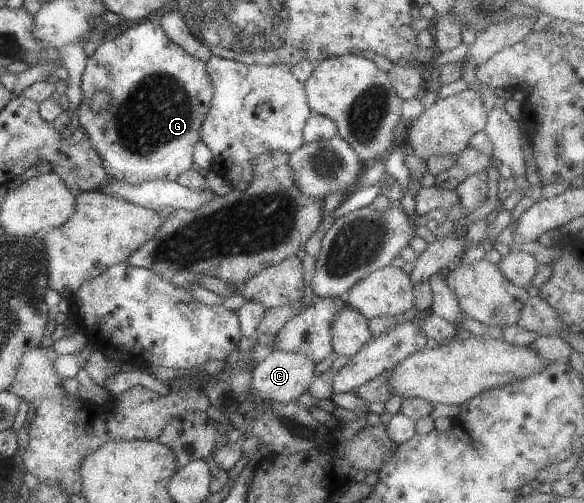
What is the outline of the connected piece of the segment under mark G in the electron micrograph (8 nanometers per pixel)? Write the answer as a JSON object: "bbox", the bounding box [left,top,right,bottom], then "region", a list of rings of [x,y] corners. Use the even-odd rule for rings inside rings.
{"bbox":[77,20,213,185],"region":[[[141,20],[118,37],[101,41],[94,53],[86,57],[81,79],[83,95],[77,107],[78,125],[85,130],[90,146],[102,159],[107,176],[127,183],[131,181],[133,185],[165,179],[175,182],[180,173],[191,168],[194,145],[200,139],[200,125],[209,111],[213,88],[205,62],[175,45],[160,25]],[[95,89],[106,90],[111,96],[107,107],[98,112],[89,104]]]}

